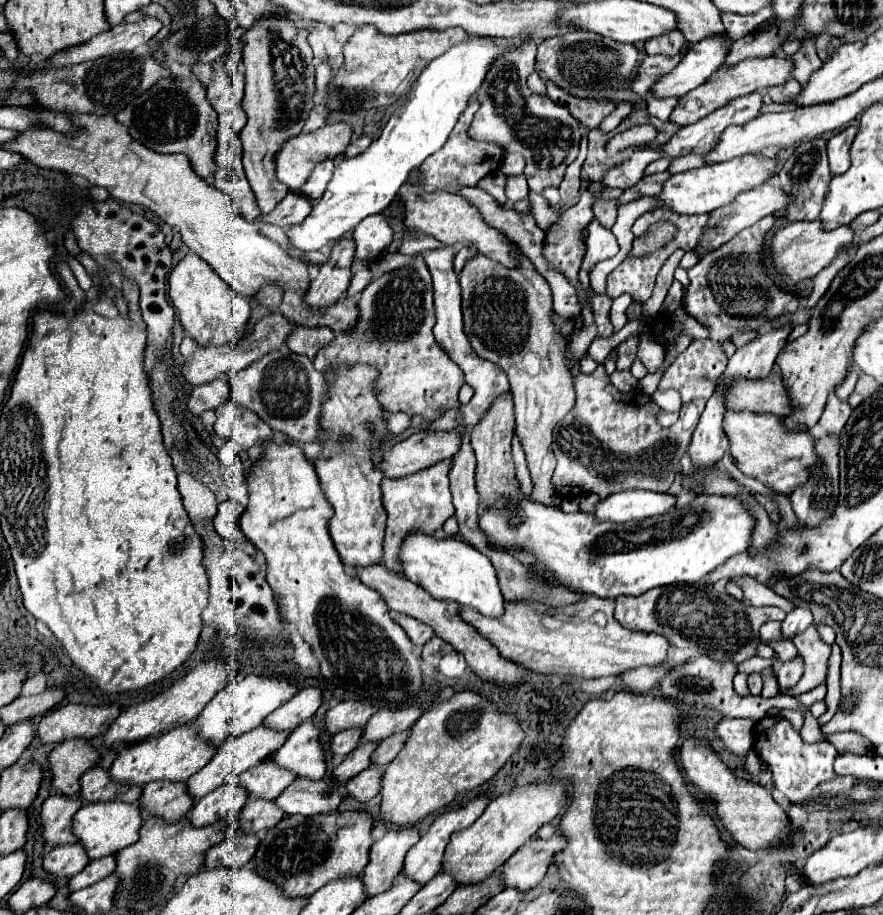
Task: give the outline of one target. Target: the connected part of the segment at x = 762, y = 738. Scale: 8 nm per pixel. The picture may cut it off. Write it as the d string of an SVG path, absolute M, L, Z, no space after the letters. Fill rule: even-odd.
M765 717L757 723L755 751L761 757L761 761L773 769L775 789L785 793L791 803L801 803L805 797L815 795L819 783L837 777L833 773L833 759L837 755L837 749L829 743L805 743L799 731L795 731L795 727L785 719Z

